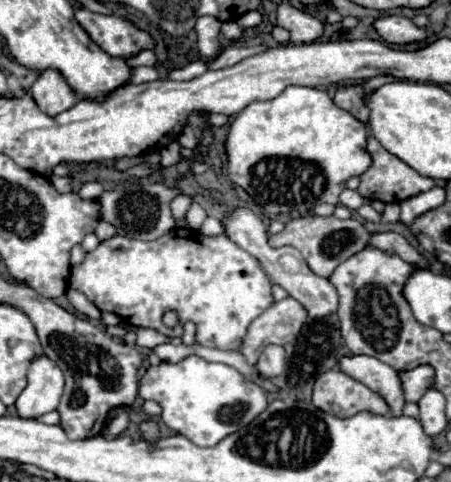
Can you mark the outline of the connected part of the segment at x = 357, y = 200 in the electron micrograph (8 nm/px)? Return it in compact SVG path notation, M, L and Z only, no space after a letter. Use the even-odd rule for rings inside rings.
M343 188L343 192L339 194L339 202L343 204L343 206L347 206L349 210L357 210L359 206L363 206L363 204L367 204L369 200L367 198L363 198L357 190L349 190L349 188Z

